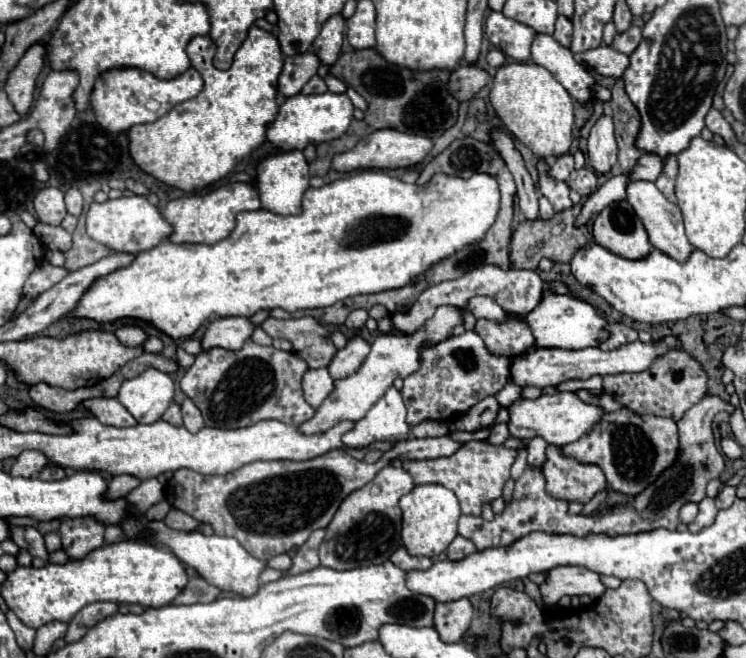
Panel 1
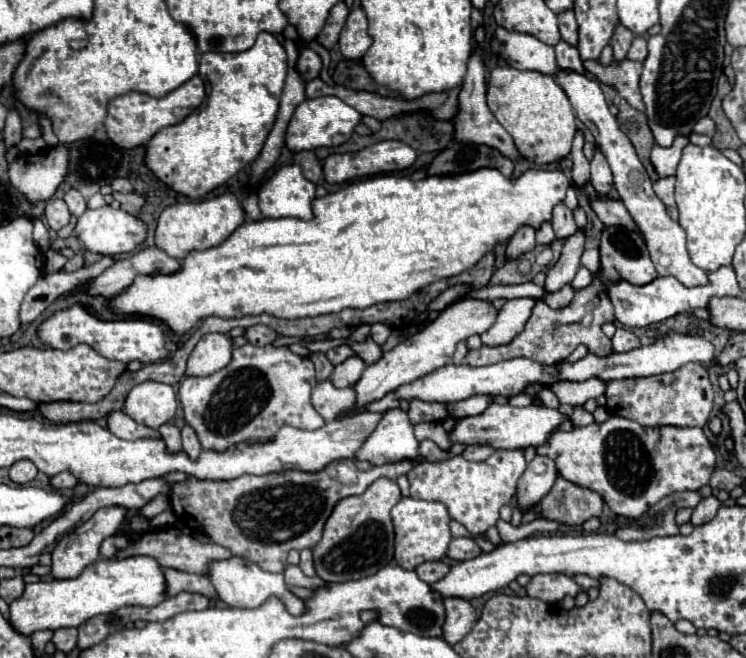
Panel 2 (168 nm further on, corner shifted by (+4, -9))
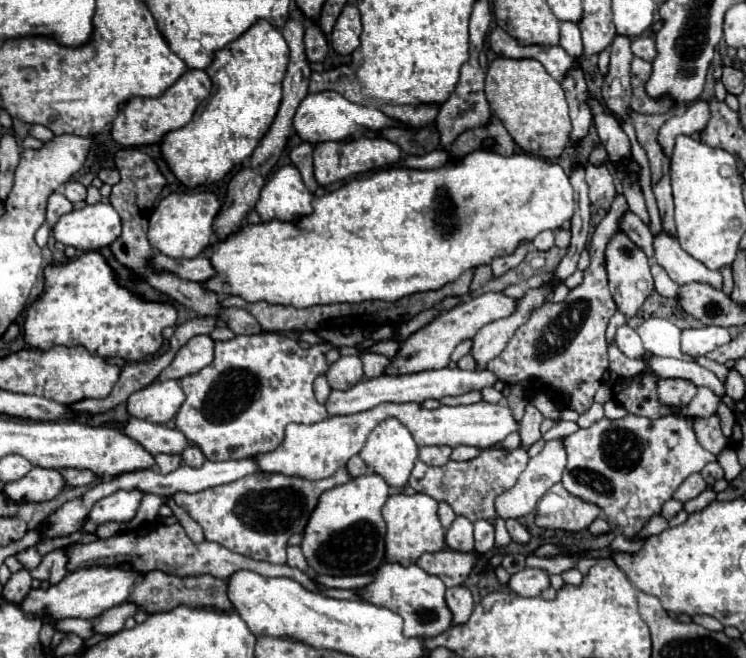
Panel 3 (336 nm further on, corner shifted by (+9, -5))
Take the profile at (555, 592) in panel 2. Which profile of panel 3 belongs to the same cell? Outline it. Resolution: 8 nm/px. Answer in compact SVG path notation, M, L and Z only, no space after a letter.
M523 568L511 576L507 586L519 596L539 596L541 590L549 588L549 574L539 568Z

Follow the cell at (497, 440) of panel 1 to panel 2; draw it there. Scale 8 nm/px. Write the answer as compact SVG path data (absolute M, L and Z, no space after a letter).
M472 444L472 446L466 446L466 450L462 452L462 456L468 458L468 460L486 460L492 452L494 452L492 446L486 446L486 444Z

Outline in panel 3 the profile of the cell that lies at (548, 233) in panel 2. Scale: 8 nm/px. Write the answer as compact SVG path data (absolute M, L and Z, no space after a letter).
M543 232L543 234L537 234L535 236L535 240L531 242L531 246L535 248L535 250L549 250L549 248L553 248L553 240L555 240L555 234L553 232Z

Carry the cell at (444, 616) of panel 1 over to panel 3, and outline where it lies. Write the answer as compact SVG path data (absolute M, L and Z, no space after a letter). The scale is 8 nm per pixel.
M465 586L447 588L445 600L447 600L449 610L453 612L453 624L463 624L469 620L473 612L473 596Z

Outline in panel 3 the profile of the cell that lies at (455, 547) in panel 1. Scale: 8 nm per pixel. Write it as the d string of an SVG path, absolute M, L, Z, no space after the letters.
M455 516L453 524L445 532L445 542L451 550L473 550L473 522L469 522L465 516Z

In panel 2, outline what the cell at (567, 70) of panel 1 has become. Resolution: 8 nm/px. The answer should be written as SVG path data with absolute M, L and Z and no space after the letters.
M558 68L552 78L558 86L562 86L562 90L566 92L566 96L568 96L572 108L574 108L574 114L592 132L596 144L604 152L604 156L606 156L606 160L612 168L614 186L620 194L620 200L624 202L624 206L630 212L632 220L636 222L638 230L642 232L658 276L674 276L684 286L702 286L704 282L708 282L706 272L692 264L692 260L688 256L688 250L686 250L686 232L684 232L684 228L668 216L666 206L660 202L660 198L656 198L656 194L652 190L652 180L646 174L644 166L640 164L632 142L618 128L616 118L610 114L608 104L604 100L604 94L602 94L598 82L586 78L584 74L578 74L578 72L572 72L572 70L562 70L562 68Z

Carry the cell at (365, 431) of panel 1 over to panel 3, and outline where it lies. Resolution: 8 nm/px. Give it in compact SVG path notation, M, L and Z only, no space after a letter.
M387 418L387 420L383 420L381 424L377 424L375 430L369 434L367 444L365 444L365 448L361 450L359 456L363 458L363 462L365 462L375 474L383 476L391 488L401 488L401 490L403 490L403 488L407 486L409 474L411 474L411 470L413 470L413 466L415 466L417 452L419 452L419 448L417 448L417 444L415 444L411 432L409 432L397 418Z

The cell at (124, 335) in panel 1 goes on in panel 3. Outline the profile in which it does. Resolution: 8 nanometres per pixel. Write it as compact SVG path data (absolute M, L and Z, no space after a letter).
M85 252L79 258L61 264L53 262L45 266L45 290L39 300L35 300L25 316L23 322L23 336L31 348L49 350L51 346L83 346L93 356L119 356L127 362L139 362L157 354L163 342L163 328L173 326L177 320L177 310L171 302L151 302L141 298L139 294L131 292L129 288L121 286L115 278L113 268L107 264L105 256L99 252Z

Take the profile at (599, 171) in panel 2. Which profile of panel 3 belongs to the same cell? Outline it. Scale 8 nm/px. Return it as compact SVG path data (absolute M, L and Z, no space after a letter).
M587 164L585 168L587 172L587 184L589 184L589 196L591 196L591 204L603 210L611 208L613 198L617 196L617 188L615 188L615 178L613 172L607 164L603 166L593 166Z

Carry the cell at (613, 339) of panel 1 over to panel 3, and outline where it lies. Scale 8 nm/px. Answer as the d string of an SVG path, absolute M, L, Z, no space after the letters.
M621 326L617 330L617 336L615 336L615 342L619 346L619 350L627 356L627 358L643 358L645 354L645 348L643 348L643 342L639 338L639 334L631 328L631 326Z

